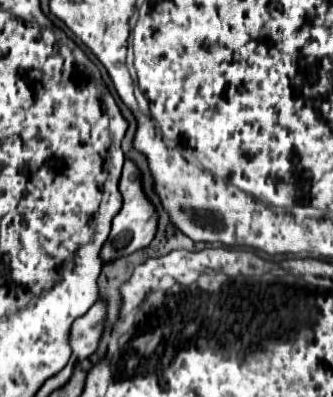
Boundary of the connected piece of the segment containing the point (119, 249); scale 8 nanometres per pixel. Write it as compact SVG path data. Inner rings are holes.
M126 161L124 163L124 171L122 171L122 179L120 179L120 193L124 197L124 205L122 205L120 213L114 217L114 221L112 221L112 233L110 233L108 241L104 243L104 247L100 251L100 257L104 261L110 261L110 259L114 261L114 259L120 259L124 255L130 255L130 253L134 253L138 249L148 247L150 241L156 235L156 229L158 229L156 207L146 197L146 193L142 189L140 171L138 171L138 167L132 161Z

